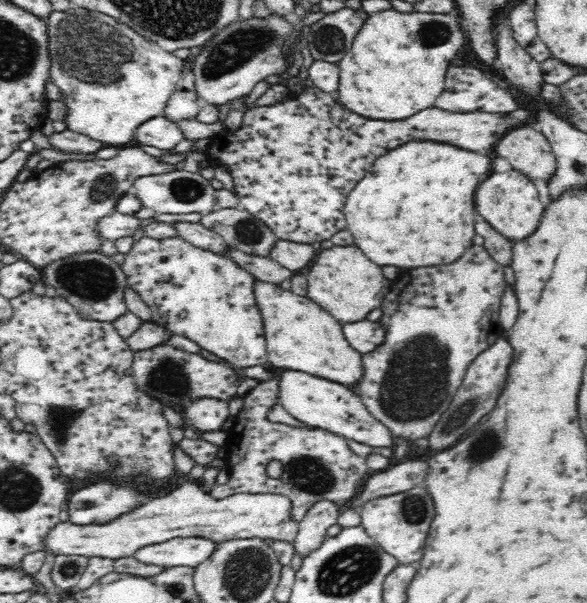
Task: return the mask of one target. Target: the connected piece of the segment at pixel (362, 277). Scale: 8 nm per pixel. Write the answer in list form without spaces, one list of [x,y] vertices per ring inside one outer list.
[[[336,246],[332,250],[323,250],[310,264],[310,272],[304,272],[308,278],[308,298],[320,304],[336,320],[344,322],[364,320],[368,312],[380,308],[388,288],[392,286],[392,282],[382,274],[382,268],[368,260],[356,246]]]

